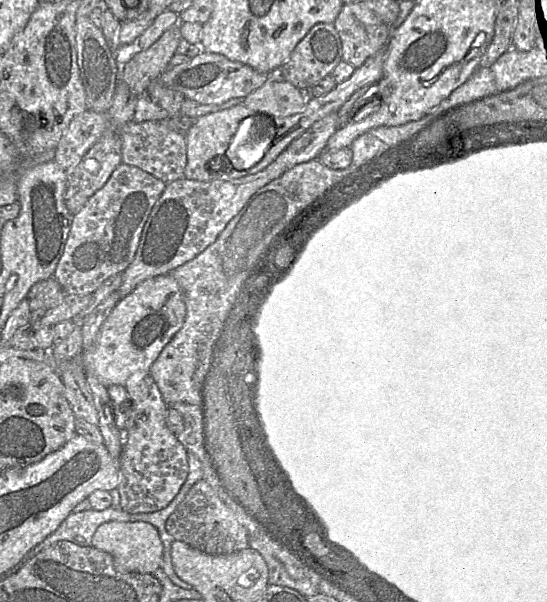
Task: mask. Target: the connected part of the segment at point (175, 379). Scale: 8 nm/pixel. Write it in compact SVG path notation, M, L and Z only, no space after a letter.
M366 132L358 136L350 147L352 162L344 169L331 169L320 160L313 159L295 165L260 188L212 244L193 259L167 273L179 284L186 305L182 327L165 345L149 370L167 405L178 402L201 405L203 380L210 364L214 342L243 279L264 248L302 208L359 165L386 150L389 145Z

